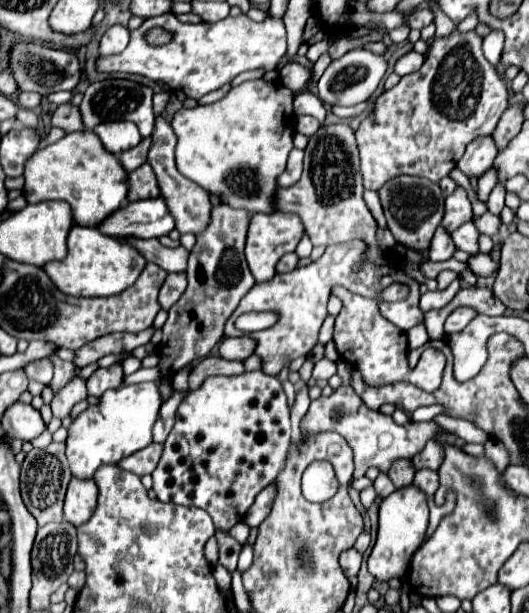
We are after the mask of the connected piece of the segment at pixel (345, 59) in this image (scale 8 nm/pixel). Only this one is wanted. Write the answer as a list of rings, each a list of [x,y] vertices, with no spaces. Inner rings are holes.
[[[363,48],[349,50],[341,58],[331,60],[327,70],[323,72],[321,80],[317,82],[319,98],[325,106],[353,106],[353,104],[365,102],[379,86],[385,70],[387,70],[387,62],[383,56],[377,56],[377,54],[363,50]]]

